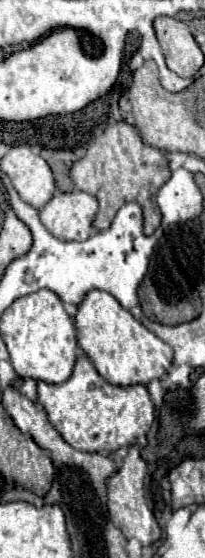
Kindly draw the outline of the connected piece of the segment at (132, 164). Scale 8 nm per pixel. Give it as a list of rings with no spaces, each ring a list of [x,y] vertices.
[[[114,122],[108,124],[106,130],[94,138],[86,150],[86,156],[78,162],[74,162],[70,176],[78,190],[84,190],[98,198],[100,212],[96,214],[94,228],[104,230],[114,220],[114,214],[118,208],[122,208],[126,202],[138,202],[144,210],[144,234],[152,234],[160,222],[162,214],[154,202],[156,192],[160,190],[162,182],[170,178],[170,166],[168,158],[162,150],[152,148],[144,144],[136,132],[136,128],[128,122]]]

